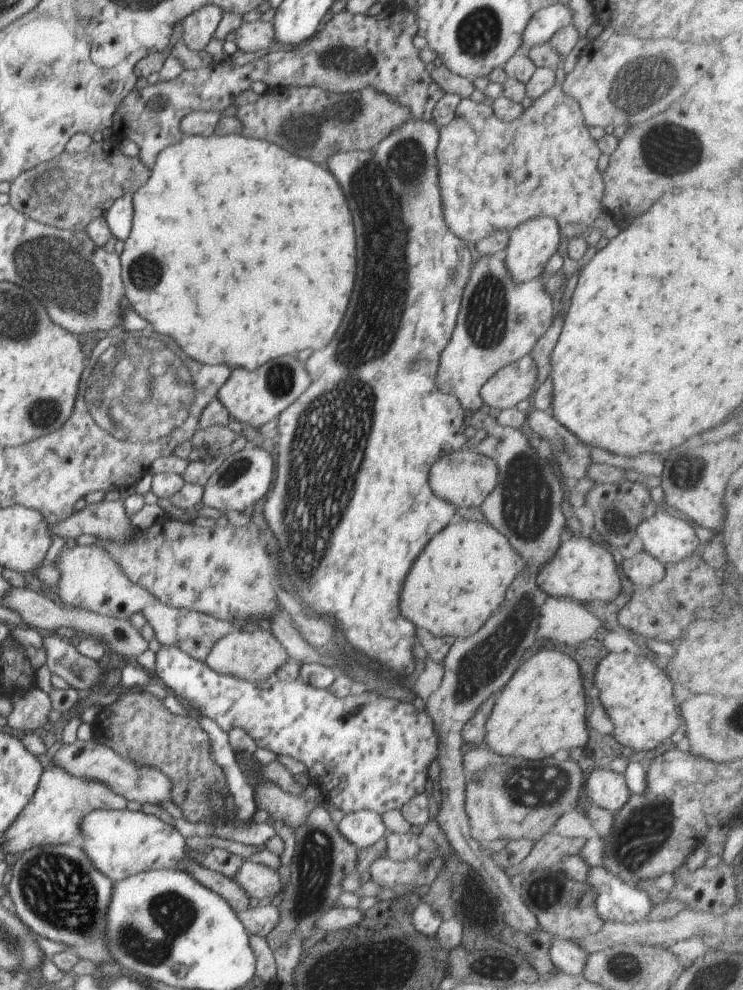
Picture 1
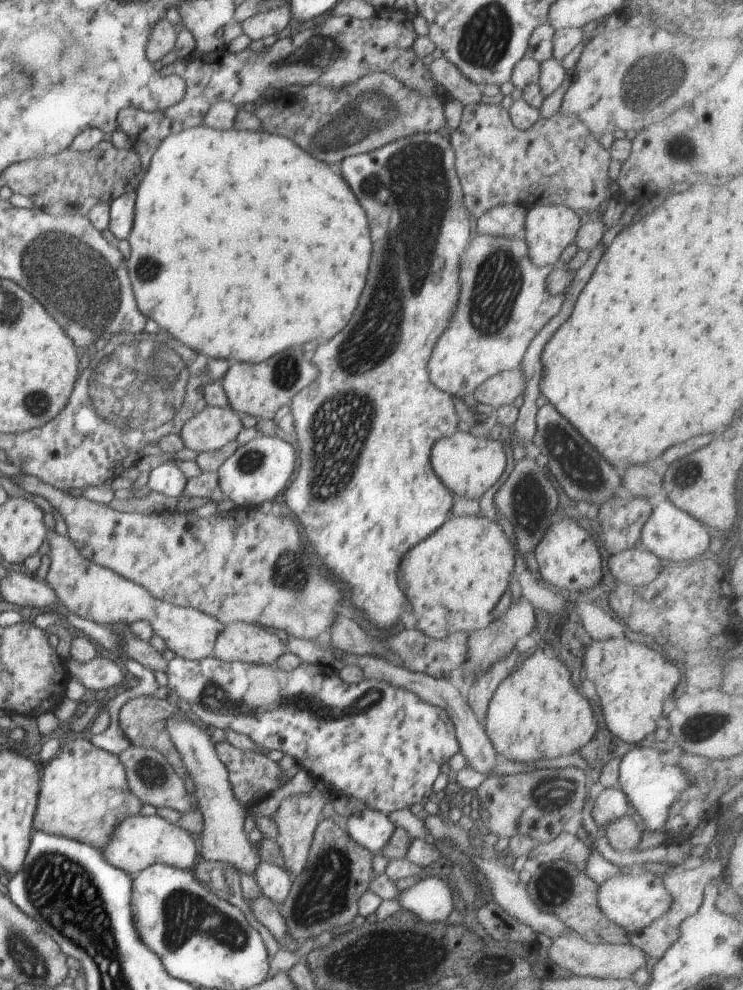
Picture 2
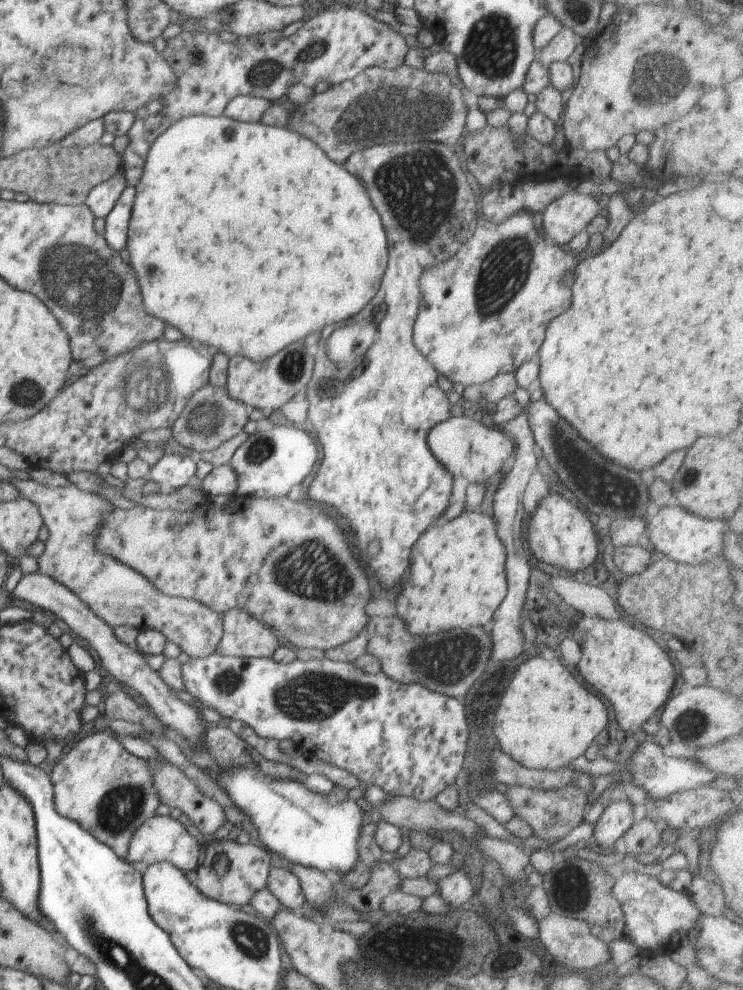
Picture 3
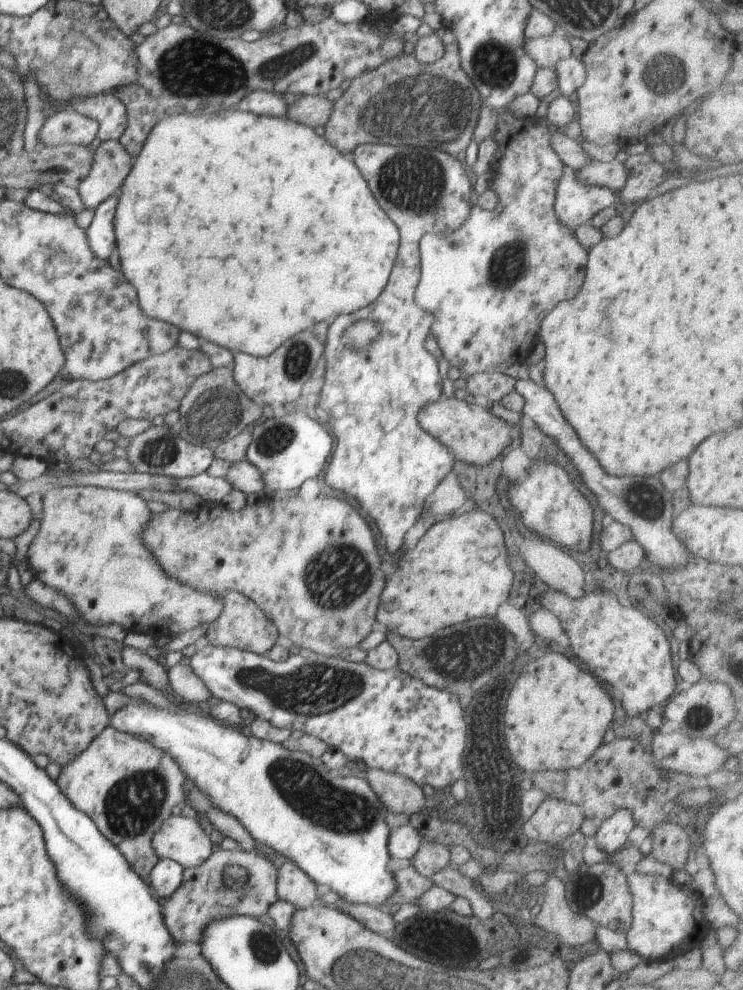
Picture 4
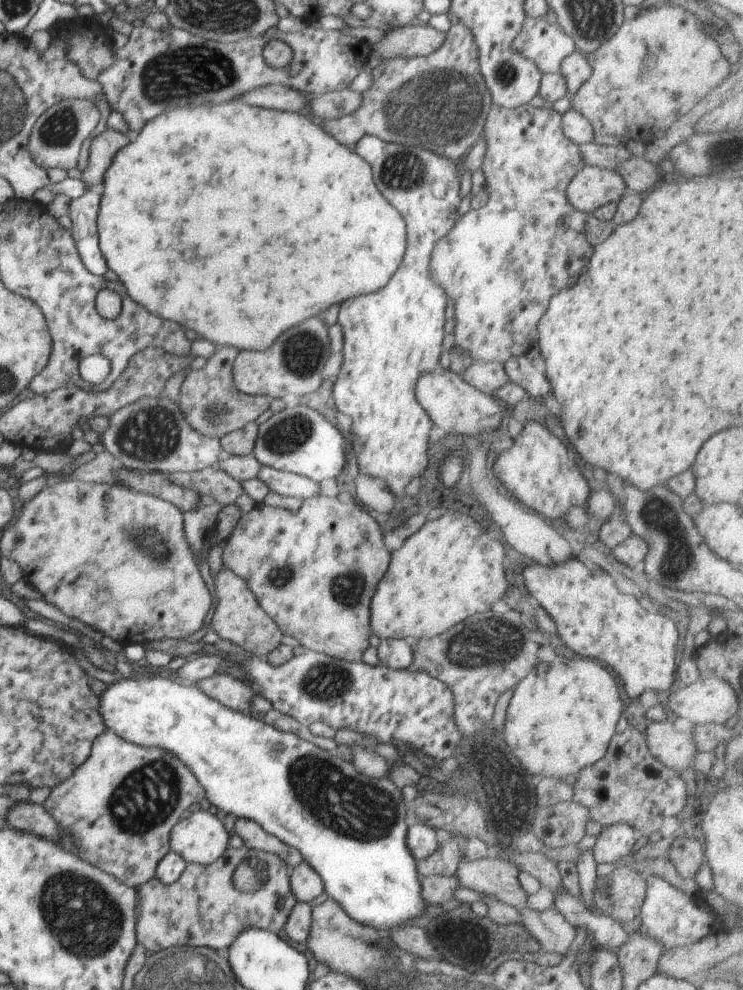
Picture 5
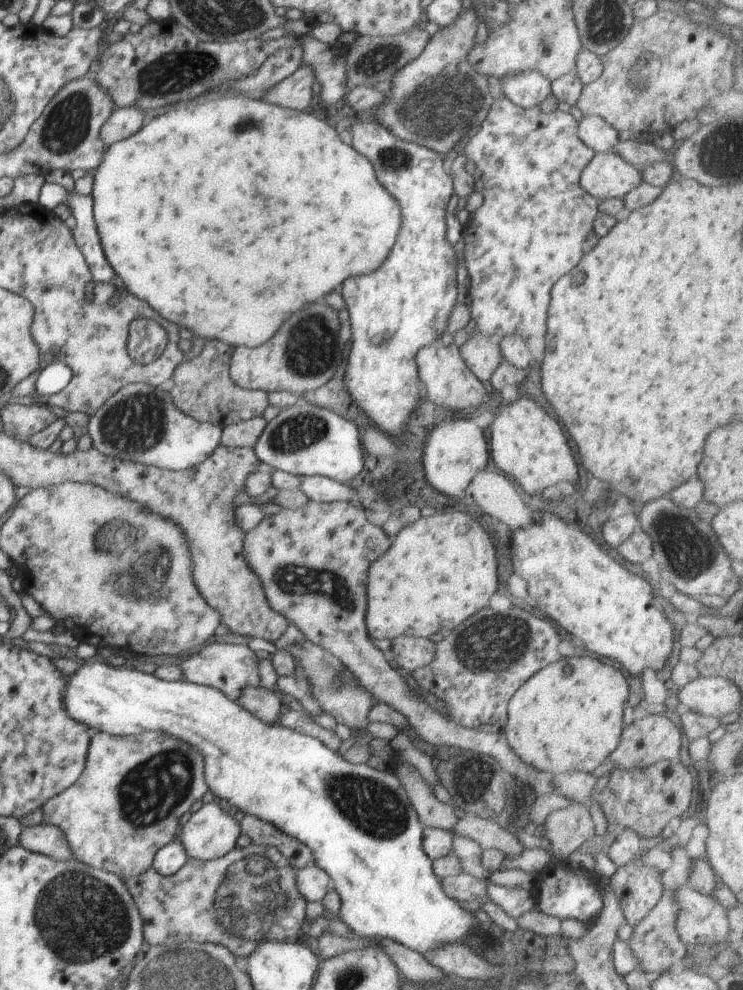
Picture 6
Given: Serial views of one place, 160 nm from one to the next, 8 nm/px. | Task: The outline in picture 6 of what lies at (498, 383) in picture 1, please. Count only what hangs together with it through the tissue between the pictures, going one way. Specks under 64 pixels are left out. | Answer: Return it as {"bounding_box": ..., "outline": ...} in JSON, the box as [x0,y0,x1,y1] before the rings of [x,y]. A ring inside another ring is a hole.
{"bounding_box":[460,334,503,385],"outline":[[[478,334],[467,340],[460,350],[466,366],[488,385],[492,373],[503,361],[499,345],[487,336]]]}

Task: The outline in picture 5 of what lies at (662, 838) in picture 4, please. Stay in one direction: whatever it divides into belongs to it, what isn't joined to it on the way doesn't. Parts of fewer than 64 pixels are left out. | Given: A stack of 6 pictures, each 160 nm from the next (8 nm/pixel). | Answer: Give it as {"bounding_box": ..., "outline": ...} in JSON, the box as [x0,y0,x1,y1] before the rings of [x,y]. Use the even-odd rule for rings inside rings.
{"bounding_box":[668,834,705,878],"outline":[[[686,834],[673,840],[668,859],[682,878],[694,878],[700,866],[705,863],[702,847],[696,837]]]}

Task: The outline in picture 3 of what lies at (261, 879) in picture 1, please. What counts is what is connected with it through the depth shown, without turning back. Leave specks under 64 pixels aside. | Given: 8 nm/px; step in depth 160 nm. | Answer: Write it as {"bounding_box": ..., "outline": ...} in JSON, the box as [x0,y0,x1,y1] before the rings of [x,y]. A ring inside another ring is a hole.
{"bounding_box":[266,866,305,912],"outline":[[[286,866],[271,868],[266,887],[286,909],[297,912],[305,904],[305,895],[301,890],[301,885],[290,868]]]}

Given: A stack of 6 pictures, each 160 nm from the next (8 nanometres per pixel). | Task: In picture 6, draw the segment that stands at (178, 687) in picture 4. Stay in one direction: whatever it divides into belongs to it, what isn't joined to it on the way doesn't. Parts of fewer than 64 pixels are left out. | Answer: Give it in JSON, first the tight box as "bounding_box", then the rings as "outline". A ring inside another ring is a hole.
{"bounding_box":[237,687,285,723],"outline":[[[244,687],[237,703],[250,714],[256,715],[262,722],[278,723],[285,708],[281,706],[280,694],[261,687]]]}

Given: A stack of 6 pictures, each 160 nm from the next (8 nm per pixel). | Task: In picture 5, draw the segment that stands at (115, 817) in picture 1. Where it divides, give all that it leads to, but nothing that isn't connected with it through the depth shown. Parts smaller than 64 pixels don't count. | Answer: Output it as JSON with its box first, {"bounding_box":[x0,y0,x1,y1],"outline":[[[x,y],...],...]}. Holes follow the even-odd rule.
{"bounding_box":[169,811,230,863],"outline":[[[198,811],[191,813],[188,818],[180,819],[169,834],[170,851],[182,856],[187,863],[213,863],[228,847],[230,839],[224,824],[216,817],[215,811]]]}

